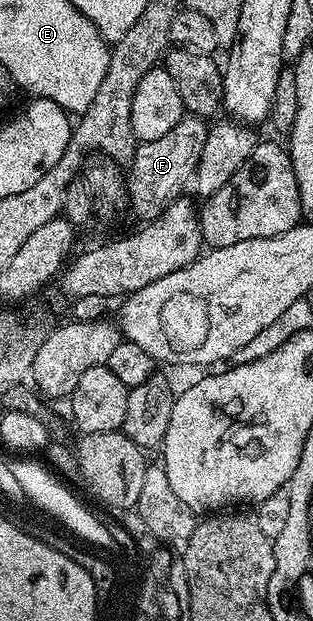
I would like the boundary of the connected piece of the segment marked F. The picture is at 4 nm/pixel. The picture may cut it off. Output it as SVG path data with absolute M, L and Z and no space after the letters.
M186 114L183 115L180 122L176 122L176 126L172 126L172 130L168 130L168 134L164 134L164 138L156 138L156 142L141 142L135 147L134 156L128 162L130 173L128 170L124 179L126 181L126 195L129 207L132 209L132 212L134 208L136 215L143 216L143 221L150 222L161 216L169 204L179 199L185 193L182 191L188 188L188 185L193 181L195 170L198 169L207 131L208 124L205 119Z

